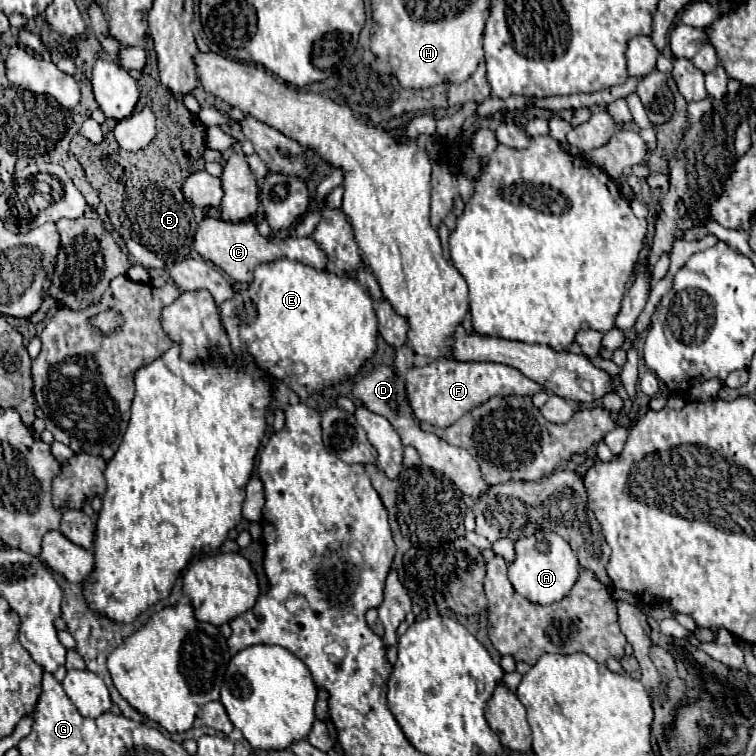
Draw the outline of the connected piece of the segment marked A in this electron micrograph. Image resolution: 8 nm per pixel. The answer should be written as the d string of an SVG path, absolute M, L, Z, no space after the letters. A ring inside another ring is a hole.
M540 531L516 541L516 559L508 565L508 579L516 593L538 605L552 605L564 599L574 587L580 573L578 559L570 545L556 533Z

